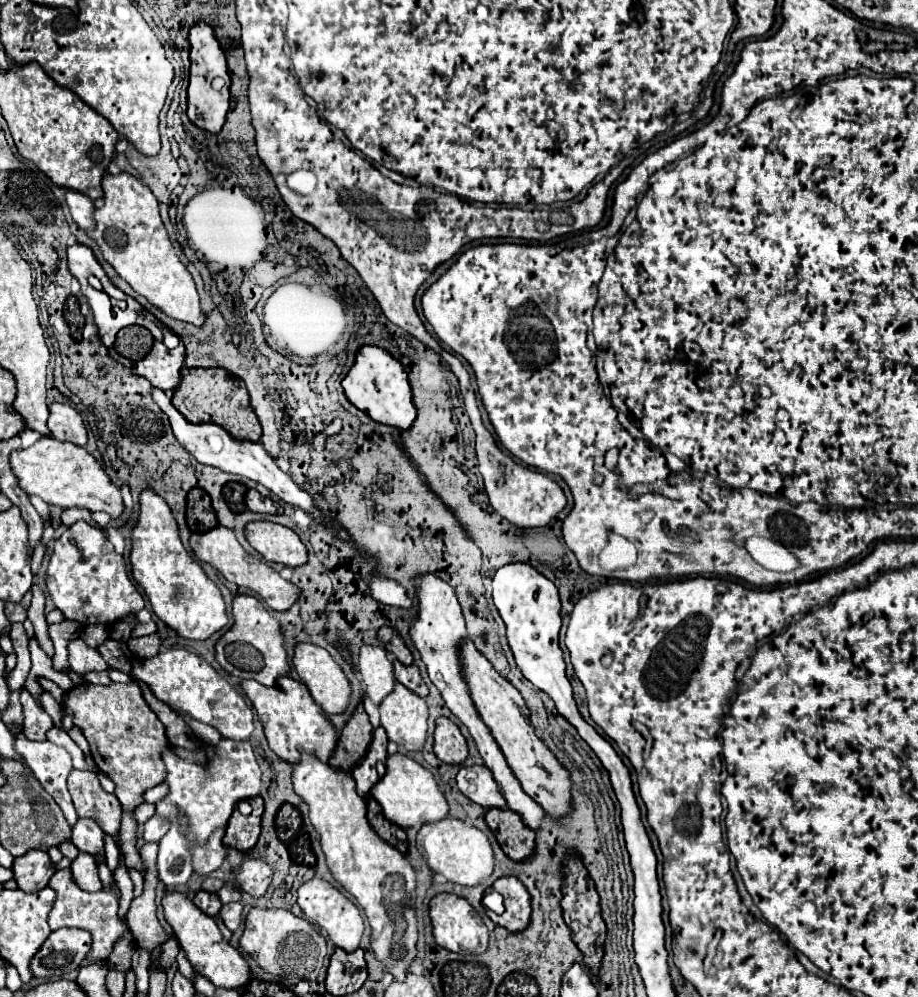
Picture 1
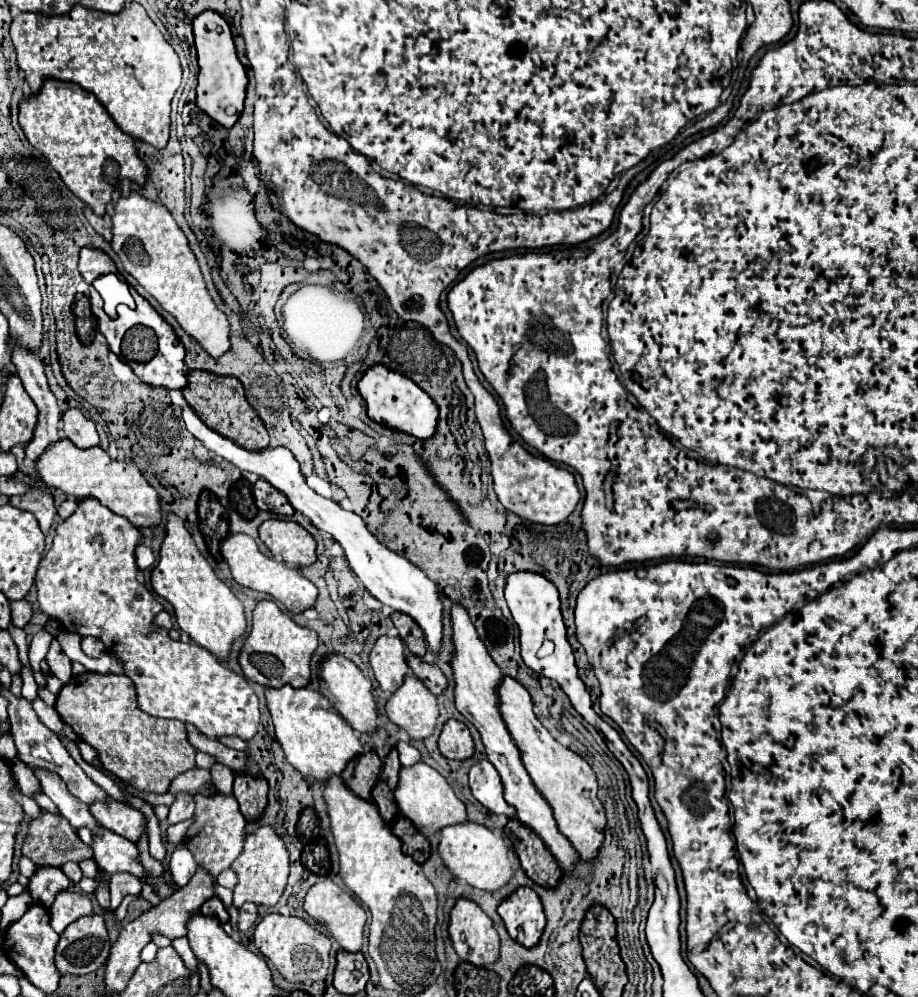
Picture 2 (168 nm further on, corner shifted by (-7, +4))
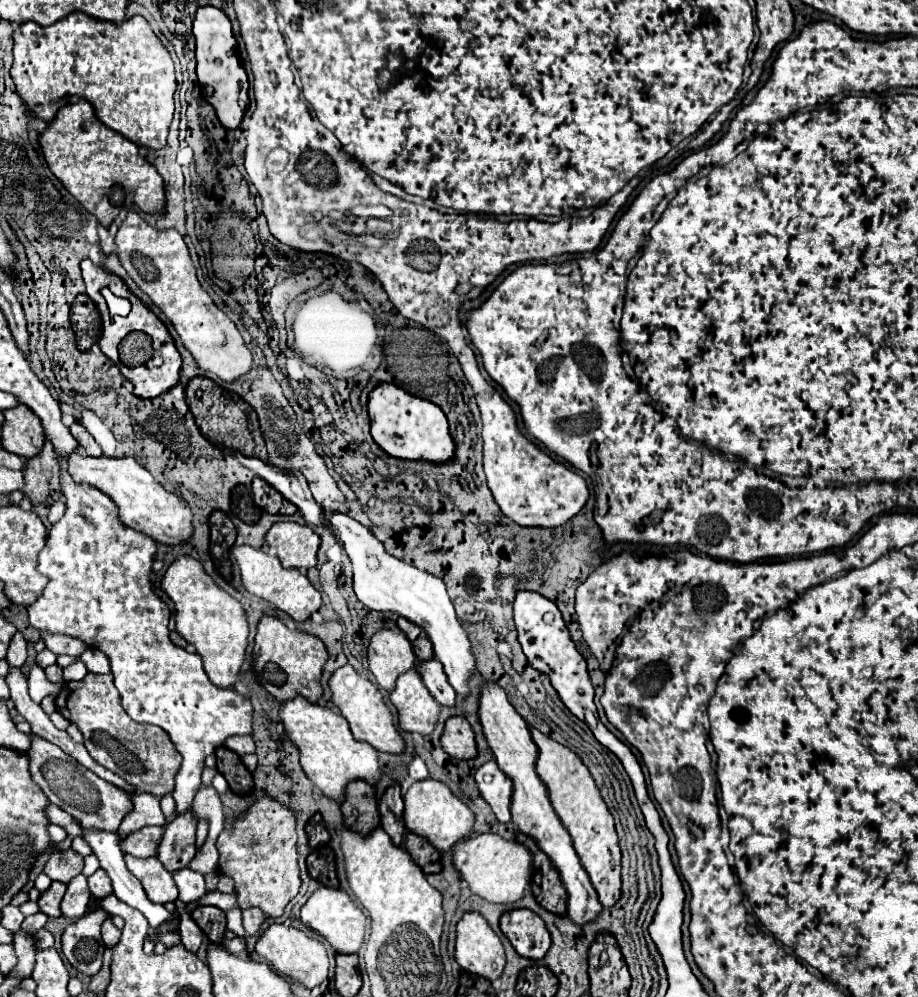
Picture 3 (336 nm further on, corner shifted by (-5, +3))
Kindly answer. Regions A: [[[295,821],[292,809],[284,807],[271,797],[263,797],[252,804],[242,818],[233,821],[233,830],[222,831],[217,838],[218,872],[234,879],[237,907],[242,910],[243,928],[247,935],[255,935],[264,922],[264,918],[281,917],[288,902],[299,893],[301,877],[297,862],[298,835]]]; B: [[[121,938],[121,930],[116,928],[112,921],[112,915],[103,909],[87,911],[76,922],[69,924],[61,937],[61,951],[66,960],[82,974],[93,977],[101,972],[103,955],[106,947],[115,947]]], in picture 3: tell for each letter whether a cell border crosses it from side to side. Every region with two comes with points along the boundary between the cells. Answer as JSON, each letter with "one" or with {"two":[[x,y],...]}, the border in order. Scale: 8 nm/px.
{"A":{"two":[[242,910],[250,906],[257,906],[267,916]]},"B":{"two":[[108,914],[100,926],[101,939],[106,946]]}}

